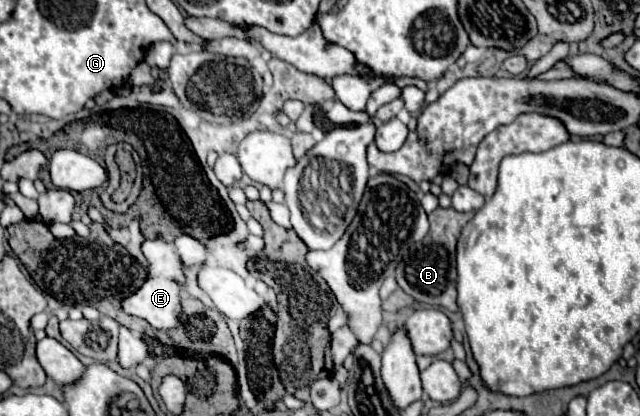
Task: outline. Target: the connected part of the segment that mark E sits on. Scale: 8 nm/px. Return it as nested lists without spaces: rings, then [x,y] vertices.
[[[157,236],[155,240],[145,240],[141,244],[141,252],[147,262],[147,280],[137,292],[121,298],[121,308],[131,316],[147,320],[157,330],[173,330],[181,326],[181,314],[185,314],[181,306],[181,298],[185,290],[185,274],[179,254],[161,236]]]

